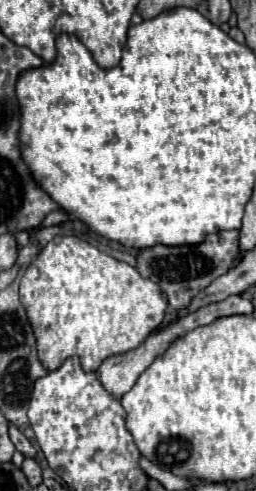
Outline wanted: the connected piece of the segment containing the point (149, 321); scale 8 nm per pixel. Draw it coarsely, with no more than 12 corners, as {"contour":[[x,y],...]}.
{"contour":[[55,236],[21,278],[39,362],[85,372],[143,344],[167,298]]}

